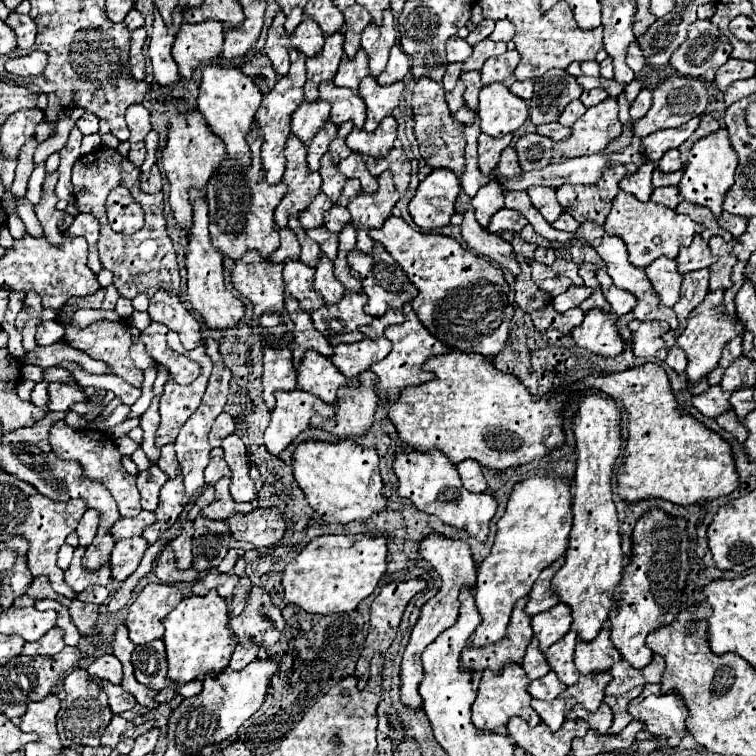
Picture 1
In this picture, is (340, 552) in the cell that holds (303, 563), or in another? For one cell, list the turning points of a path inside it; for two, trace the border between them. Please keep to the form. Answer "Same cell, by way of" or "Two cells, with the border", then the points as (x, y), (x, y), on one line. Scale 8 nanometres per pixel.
Same cell, by way of (326, 560)

